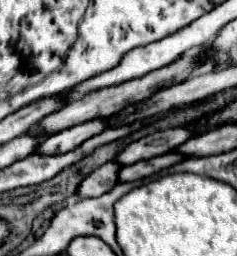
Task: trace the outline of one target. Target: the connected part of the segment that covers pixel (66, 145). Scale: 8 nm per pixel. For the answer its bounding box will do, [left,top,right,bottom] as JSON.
[36,119,106,155]

